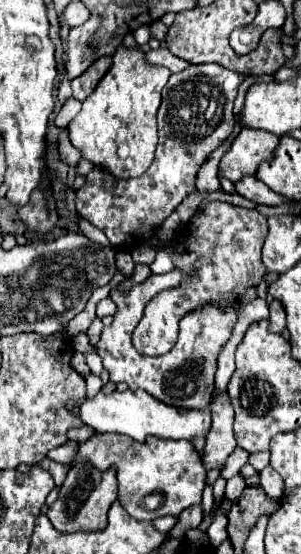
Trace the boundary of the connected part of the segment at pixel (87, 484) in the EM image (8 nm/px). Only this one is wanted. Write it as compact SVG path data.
M81 461L71 465L67 481L61 485L59 499L49 507L47 517L55 525L57 531L71 533L71 531L91 531L91 529L103 529L107 525L107 511L111 503L117 499L117 473L115 467L109 467L109 471L97 471L91 467L89 461Z

